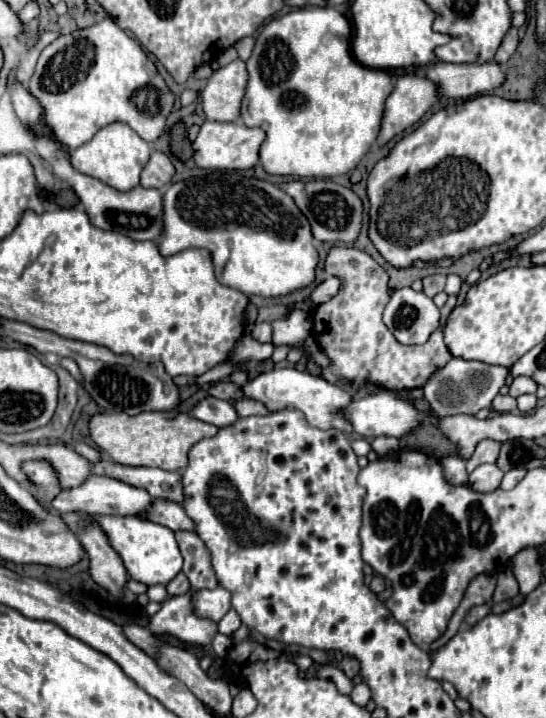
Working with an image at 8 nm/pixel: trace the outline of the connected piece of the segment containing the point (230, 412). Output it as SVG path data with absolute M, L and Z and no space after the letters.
M207 396L201 402L197 402L191 410L191 416L201 420L201 422L213 424L217 428L229 426L239 418L235 408L227 400L219 400L219 398L213 398L213 396Z

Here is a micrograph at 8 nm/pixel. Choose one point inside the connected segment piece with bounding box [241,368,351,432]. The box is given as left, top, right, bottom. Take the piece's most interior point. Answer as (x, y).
(319, 400)

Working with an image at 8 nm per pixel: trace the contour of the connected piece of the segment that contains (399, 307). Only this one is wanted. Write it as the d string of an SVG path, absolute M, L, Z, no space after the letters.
M399 288L383 310L383 322L401 344L423 344L439 326L441 312L435 302L413 288Z

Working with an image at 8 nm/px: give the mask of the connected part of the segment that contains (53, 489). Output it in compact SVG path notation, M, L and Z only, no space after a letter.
M37 460L37 462L25 462L23 464L23 470L29 474L29 478L35 482L35 492L39 496L41 502L49 504L51 498L57 496L57 492L61 490L59 488L59 482L53 474L53 468L43 462L43 460Z

